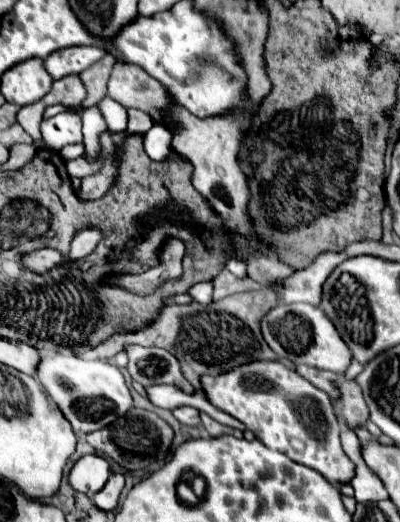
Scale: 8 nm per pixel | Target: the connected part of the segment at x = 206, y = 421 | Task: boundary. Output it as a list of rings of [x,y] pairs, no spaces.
[[[200,412],[201,421],[206,431],[212,435],[212,437],[220,437],[220,435],[236,435],[236,437],[242,437],[242,431],[238,429],[232,429],[232,427],[226,427],[215,420],[212,420],[206,413]]]

